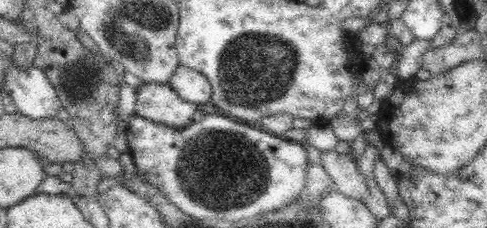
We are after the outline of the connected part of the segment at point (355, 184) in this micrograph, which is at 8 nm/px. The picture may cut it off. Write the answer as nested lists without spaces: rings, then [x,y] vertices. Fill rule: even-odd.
[[[336,149],[321,151],[321,164],[329,179],[333,181],[333,189],[336,192],[360,201],[370,195],[366,179],[357,170],[357,162],[347,155],[339,154]]]

